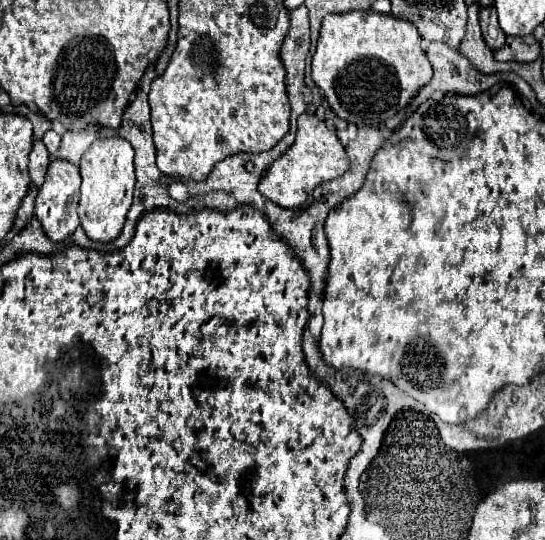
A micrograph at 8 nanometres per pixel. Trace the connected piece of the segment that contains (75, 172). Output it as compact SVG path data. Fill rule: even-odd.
M66 160L50 162L46 182L44 182L44 186L40 188L40 192L36 196L34 216L40 222L44 234L52 242L64 242L80 226L78 224L78 212L76 212L78 196L80 196L80 170L78 170L78 166L74 166L74 164L66 162Z

